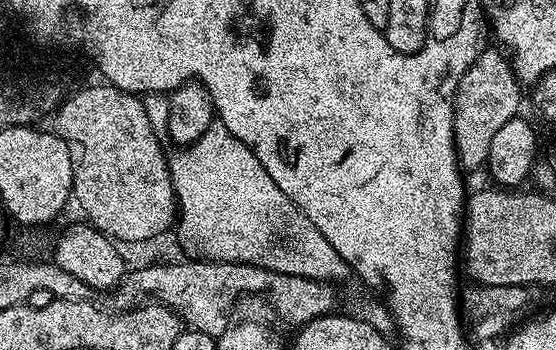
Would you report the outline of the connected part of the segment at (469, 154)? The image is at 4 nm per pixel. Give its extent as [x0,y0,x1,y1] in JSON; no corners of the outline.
[453,49,522,172]

